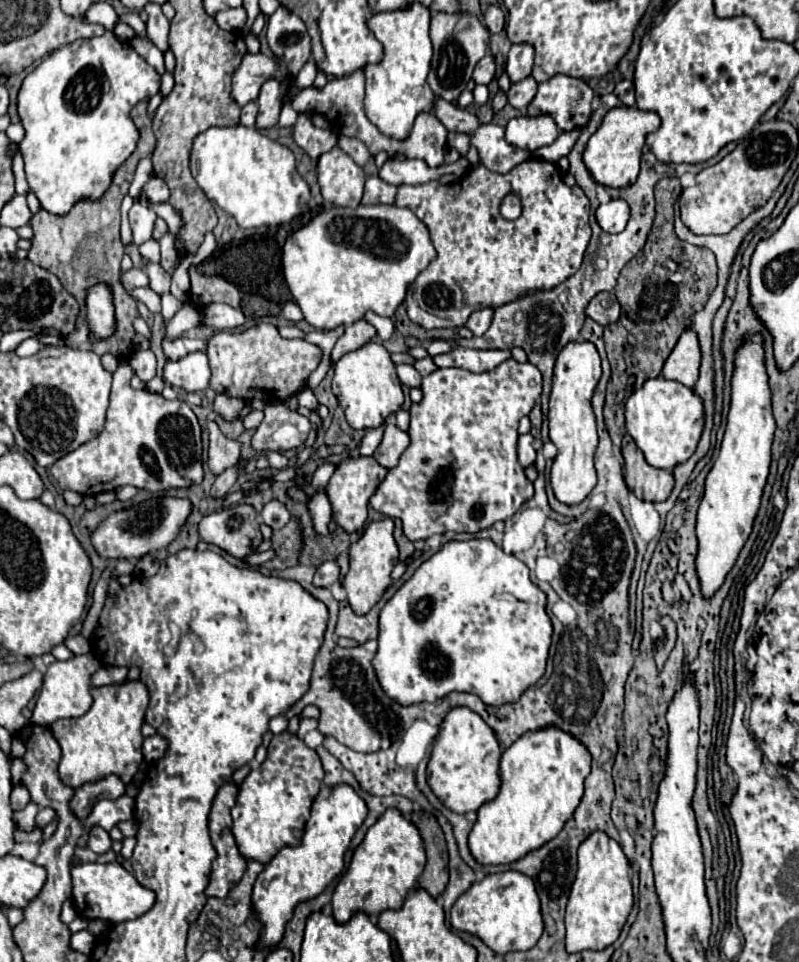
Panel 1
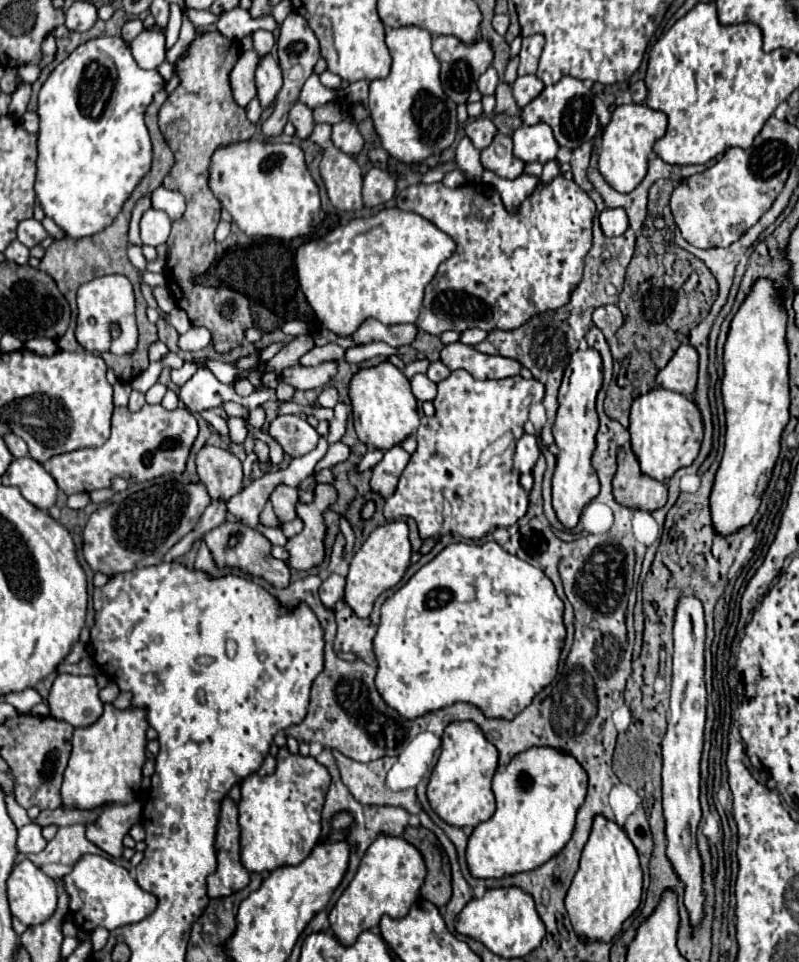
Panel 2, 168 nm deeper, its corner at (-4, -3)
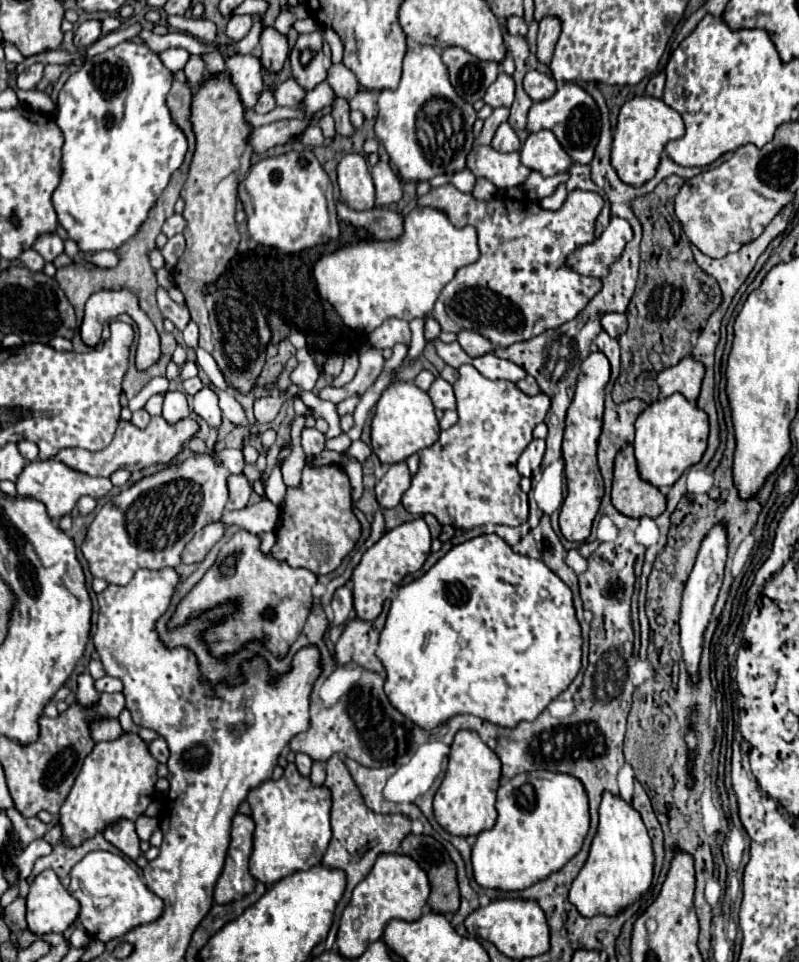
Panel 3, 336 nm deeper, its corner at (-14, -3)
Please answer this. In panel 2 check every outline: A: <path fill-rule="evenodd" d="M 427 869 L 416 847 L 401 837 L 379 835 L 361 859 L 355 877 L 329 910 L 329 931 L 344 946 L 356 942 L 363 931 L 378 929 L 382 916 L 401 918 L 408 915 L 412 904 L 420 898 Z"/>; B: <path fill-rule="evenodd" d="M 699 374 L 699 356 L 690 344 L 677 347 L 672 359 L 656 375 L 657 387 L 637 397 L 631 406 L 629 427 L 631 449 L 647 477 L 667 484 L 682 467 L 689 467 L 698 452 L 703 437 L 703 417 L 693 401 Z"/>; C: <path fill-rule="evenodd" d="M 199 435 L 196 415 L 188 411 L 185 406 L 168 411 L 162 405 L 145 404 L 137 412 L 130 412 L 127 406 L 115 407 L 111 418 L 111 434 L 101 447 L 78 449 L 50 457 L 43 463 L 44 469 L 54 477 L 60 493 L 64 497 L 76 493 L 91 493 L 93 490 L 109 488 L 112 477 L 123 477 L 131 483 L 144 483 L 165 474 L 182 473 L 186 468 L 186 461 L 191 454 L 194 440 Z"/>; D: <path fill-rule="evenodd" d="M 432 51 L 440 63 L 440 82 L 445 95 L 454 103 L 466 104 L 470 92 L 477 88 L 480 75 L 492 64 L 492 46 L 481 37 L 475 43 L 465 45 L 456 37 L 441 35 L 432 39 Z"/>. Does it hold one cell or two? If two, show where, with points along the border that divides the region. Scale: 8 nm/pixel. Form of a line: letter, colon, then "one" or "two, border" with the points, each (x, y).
A: one
B: two, border (657, 386), (675, 390), (691, 399)
C: one
D: one

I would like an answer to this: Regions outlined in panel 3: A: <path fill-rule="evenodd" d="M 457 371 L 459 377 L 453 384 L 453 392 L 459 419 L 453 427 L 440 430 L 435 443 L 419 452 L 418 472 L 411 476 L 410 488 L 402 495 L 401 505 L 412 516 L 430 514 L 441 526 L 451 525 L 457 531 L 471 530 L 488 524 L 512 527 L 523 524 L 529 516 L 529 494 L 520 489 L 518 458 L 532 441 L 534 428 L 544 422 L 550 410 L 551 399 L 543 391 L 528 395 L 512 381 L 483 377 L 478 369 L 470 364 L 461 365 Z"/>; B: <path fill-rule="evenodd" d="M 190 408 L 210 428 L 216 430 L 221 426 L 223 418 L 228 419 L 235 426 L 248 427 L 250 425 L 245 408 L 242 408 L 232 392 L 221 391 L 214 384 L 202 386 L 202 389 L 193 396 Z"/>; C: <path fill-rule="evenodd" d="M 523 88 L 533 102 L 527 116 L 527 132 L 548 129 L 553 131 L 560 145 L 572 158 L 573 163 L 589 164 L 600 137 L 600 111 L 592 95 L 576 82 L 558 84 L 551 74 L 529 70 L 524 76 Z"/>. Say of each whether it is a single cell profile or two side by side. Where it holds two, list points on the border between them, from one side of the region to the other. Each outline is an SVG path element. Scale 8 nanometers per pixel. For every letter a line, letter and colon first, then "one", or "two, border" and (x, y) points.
A: one
B: two, border (210, 385), (217, 395), (219, 409), (223, 417)
C: two, border (558, 84), (556, 90), (550, 96), (533, 102)

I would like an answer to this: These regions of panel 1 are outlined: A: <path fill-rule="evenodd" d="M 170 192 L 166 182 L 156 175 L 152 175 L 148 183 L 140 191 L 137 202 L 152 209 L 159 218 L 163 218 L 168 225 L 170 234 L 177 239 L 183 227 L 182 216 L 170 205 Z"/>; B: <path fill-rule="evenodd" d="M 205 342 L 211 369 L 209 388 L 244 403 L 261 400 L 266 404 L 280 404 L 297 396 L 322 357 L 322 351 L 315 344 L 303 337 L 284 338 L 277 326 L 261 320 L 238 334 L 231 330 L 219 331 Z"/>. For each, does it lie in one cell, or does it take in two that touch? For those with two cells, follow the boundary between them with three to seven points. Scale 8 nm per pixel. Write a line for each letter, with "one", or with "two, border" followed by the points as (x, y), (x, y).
A: two, border (144, 190), (145, 195), (151, 201), (168, 201)
B: one

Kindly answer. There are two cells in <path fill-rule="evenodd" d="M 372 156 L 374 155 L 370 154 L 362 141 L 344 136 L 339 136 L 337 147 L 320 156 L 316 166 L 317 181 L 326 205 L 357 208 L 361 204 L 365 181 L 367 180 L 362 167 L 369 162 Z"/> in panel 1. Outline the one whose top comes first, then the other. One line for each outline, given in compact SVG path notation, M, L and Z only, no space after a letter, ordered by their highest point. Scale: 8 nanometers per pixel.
M339 136L337 148L344 150L344 152L361 167L366 165L372 156L374 156L370 154L367 146L365 146L362 141L358 141L357 138Z
M335 147L322 154L316 167L326 205L357 208L361 204L367 177L344 150Z

